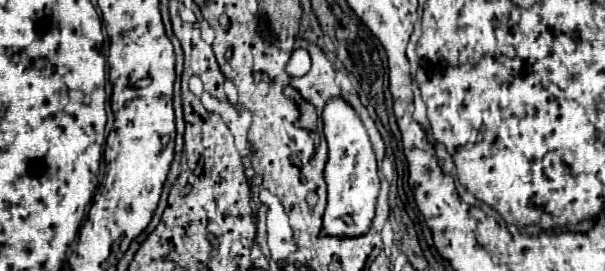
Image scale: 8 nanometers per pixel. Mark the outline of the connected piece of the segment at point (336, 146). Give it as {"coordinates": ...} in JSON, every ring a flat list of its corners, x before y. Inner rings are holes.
{"coordinates":[[331,98,323,110,325,140,327,140,327,206,323,214,321,234,335,238,357,238,369,232,375,216,375,204,379,196,379,176,375,154,355,110,341,98]]}

